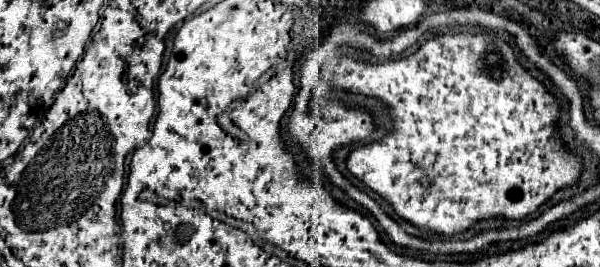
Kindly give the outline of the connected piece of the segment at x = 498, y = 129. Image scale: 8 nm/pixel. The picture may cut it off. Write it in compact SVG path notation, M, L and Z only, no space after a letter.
M448 33L426 41L410 57L382 65L362 62L352 53L350 59L343 59L345 53L349 56L349 51L341 51L325 60L318 87L324 81L324 73L332 71L331 85L335 91L372 95L388 103L394 115L392 133L378 143L352 151L348 169L388 199L402 219L434 233L456 235L466 231L470 223L492 215L522 219L534 213L560 187L576 183L582 163L576 155L560 149L554 133L558 103L540 81L518 65L514 49L504 39L494 35Z

